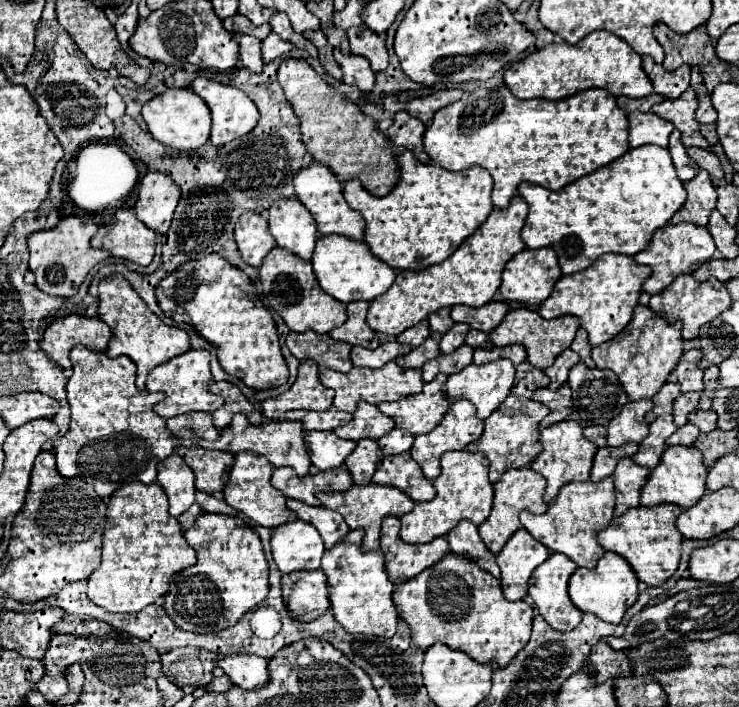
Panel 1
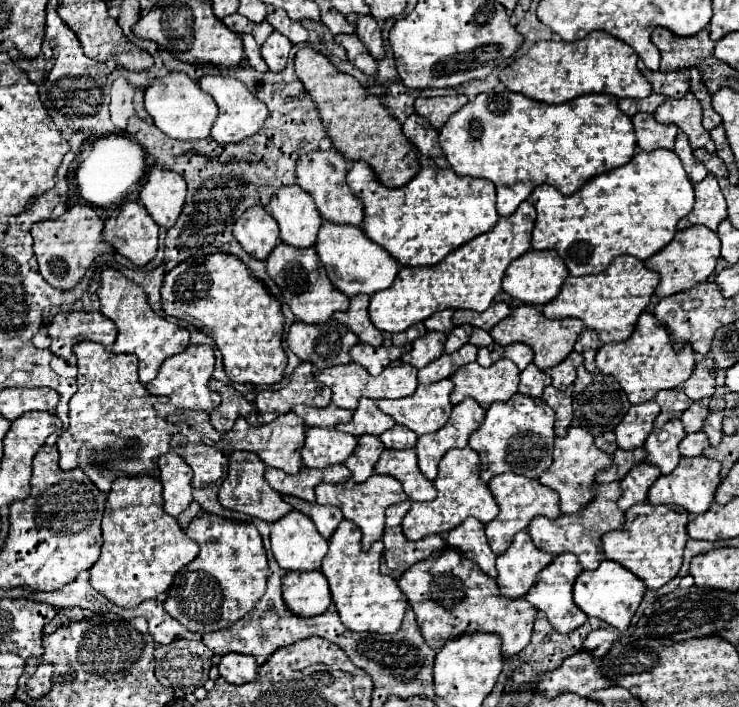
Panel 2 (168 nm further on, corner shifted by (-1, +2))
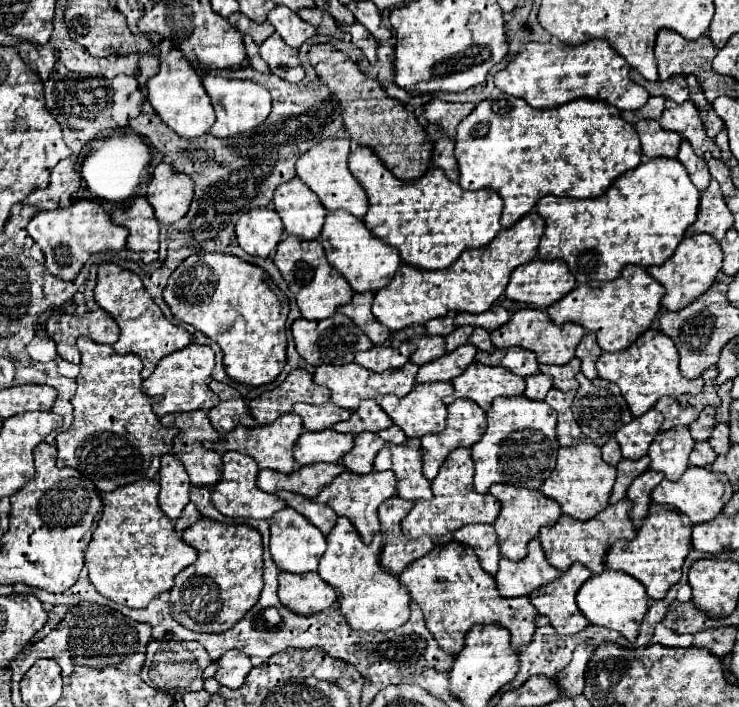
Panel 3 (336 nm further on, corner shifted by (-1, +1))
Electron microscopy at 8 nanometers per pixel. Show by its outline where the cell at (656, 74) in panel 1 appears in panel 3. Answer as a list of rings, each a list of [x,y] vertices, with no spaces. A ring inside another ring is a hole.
[[[631,70],[631,80],[641,84],[643,88],[647,88],[647,92],[651,96],[663,96],[663,98],[669,98],[669,100],[675,100],[677,104],[683,104],[685,98],[689,98],[689,88],[687,88],[687,82],[685,82],[685,76],[671,76],[669,80],[655,80],[655,82],[649,82],[645,80],[639,72]]]

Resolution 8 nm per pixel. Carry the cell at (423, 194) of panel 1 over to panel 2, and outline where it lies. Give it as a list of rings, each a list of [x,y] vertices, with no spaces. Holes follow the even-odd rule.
[[[427,157],[421,159],[421,171],[415,179],[397,189],[381,185],[372,168],[362,160],[353,161],[347,171],[347,183],[365,205],[363,231],[401,265],[437,265],[457,247],[491,231],[499,221],[491,181],[457,177],[451,169],[437,169]]]

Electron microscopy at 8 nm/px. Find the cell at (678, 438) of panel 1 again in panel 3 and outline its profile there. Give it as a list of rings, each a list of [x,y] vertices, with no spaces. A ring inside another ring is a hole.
[[[697,442],[689,456],[689,462],[693,466],[709,466],[715,458],[717,458],[717,454],[711,450],[711,446],[707,442]]]

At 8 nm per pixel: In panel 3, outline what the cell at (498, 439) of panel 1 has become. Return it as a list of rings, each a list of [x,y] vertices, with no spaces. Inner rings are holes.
[[[527,396],[497,398],[487,410],[487,430],[471,446],[475,462],[475,490],[485,494],[491,484],[513,484],[523,488],[539,488],[555,468],[557,414],[547,402],[535,402]]]

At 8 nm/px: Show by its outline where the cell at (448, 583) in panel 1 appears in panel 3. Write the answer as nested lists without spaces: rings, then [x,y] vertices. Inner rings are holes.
[[[449,542],[435,546],[427,556],[409,564],[399,574],[399,582],[403,588],[407,588],[411,600],[419,604],[427,630],[447,654],[457,654],[463,648],[463,638],[475,624],[495,624],[507,628],[511,632],[511,646],[515,650],[531,642],[539,614],[529,598],[501,598],[495,578],[481,568],[475,552],[465,544]]]

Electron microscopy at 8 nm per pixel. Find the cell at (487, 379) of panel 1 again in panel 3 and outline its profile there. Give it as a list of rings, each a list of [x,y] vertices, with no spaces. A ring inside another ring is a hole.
[[[473,362],[461,376],[457,376],[457,380],[453,380],[453,386],[455,392],[445,398],[445,404],[451,404],[457,398],[469,398],[483,410],[489,410],[497,396],[521,396],[525,380],[503,366],[483,366]]]

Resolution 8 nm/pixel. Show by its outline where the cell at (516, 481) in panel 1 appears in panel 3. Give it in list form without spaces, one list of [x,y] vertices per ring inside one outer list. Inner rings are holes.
[[[493,484],[489,492],[501,502],[501,512],[493,524],[499,540],[499,550],[503,558],[521,560],[527,556],[527,542],[537,536],[541,526],[551,526],[559,520],[561,508],[555,500],[543,496],[539,490],[529,488],[515,488],[511,484]]]

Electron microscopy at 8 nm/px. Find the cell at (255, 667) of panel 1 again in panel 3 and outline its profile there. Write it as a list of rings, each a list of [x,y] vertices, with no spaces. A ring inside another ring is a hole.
[[[229,650],[225,652],[225,656],[219,658],[219,670],[215,672],[215,678],[221,686],[227,686],[227,688],[239,688],[249,670],[253,668],[249,656],[245,656],[243,652],[237,652],[237,650]]]

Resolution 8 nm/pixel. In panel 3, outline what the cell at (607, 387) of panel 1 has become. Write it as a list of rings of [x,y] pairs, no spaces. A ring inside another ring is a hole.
[[[583,372],[577,374],[577,382],[579,382],[579,390],[577,390],[575,400],[573,400],[575,420],[577,420],[583,436],[587,436],[593,444],[603,446],[609,438],[613,438],[617,428],[621,428],[621,426],[629,424],[629,420],[633,420],[633,414],[631,414],[625,398],[621,396],[617,384],[603,380],[603,378],[589,380],[583,376]]]

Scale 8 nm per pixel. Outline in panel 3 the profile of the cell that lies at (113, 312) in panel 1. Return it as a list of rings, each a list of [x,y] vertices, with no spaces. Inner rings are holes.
[[[105,262],[99,266],[97,272],[97,286],[95,286],[95,302],[109,312],[115,322],[121,328],[121,336],[119,340],[113,344],[117,354],[137,354],[143,360],[143,378],[149,378],[157,366],[157,362],[171,354],[177,352],[181,348],[185,348],[191,342],[191,334],[181,328],[171,324],[163,312],[159,310],[159,306],[153,302],[153,298],[149,296],[149,292],[143,288],[143,282],[137,274],[123,270],[111,262]]]

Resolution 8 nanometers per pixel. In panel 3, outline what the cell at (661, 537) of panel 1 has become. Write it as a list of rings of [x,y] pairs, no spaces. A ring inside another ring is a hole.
[[[651,504],[647,516],[643,518],[643,526],[637,530],[635,538],[617,540],[609,548],[605,566],[611,570],[621,570],[621,572],[637,578],[653,600],[661,600],[661,598],[665,598],[667,590],[673,584],[677,584],[681,578],[683,560],[687,558],[687,554],[691,550],[691,528],[693,528],[693,522],[689,520],[689,516],[685,516],[673,508]]]

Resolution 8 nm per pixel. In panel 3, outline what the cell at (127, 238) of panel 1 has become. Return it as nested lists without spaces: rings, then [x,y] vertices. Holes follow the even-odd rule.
[[[135,196],[113,210],[111,220],[129,230],[127,248],[137,252],[141,260],[155,262],[159,250],[159,224],[153,216],[151,204],[143,196]]]

